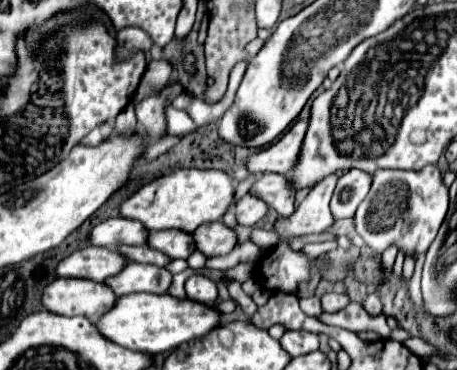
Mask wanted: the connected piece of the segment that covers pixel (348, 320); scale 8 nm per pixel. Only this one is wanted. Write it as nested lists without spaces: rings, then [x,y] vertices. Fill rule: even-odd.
[[[349,303],[345,309],[341,309],[337,313],[331,313],[331,315],[329,313],[321,313],[321,315],[317,315],[317,319],[321,323],[325,323],[325,325],[345,327],[345,329],[355,331],[355,333],[359,333],[359,331],[375,331],[383,339],[391,335],[391,329],[389,329],[389,325],[385,321],[385,315],[381,313],[377,317],[371,317],[363,309],[363,305],[359,305],[359,303]]]

